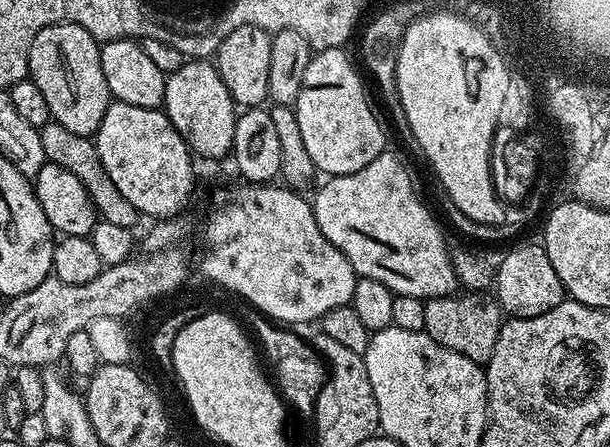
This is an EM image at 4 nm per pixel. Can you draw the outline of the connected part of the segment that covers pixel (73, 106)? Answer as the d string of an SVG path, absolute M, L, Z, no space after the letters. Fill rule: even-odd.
M57 23L37 31L27 52L27 77L33 83L37 83L45 103L49 103L51 120L61 123L61 127L82 137L94 138L96 131L101 127L101 119L105 119L105 111L113 100L109 83L105 83L105 71L101 71L100 48L100 42L96 41L93 35L89 35L85 27L77 23Z

